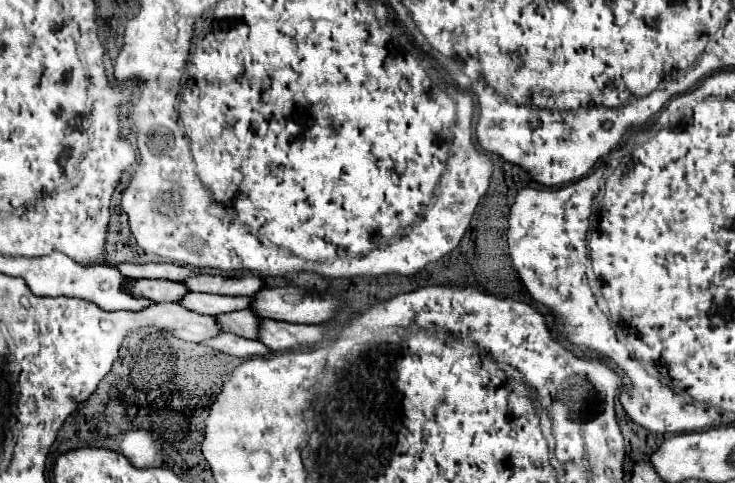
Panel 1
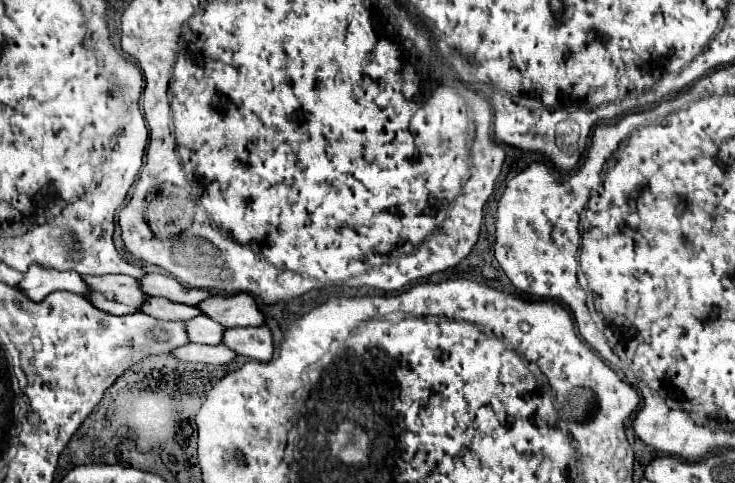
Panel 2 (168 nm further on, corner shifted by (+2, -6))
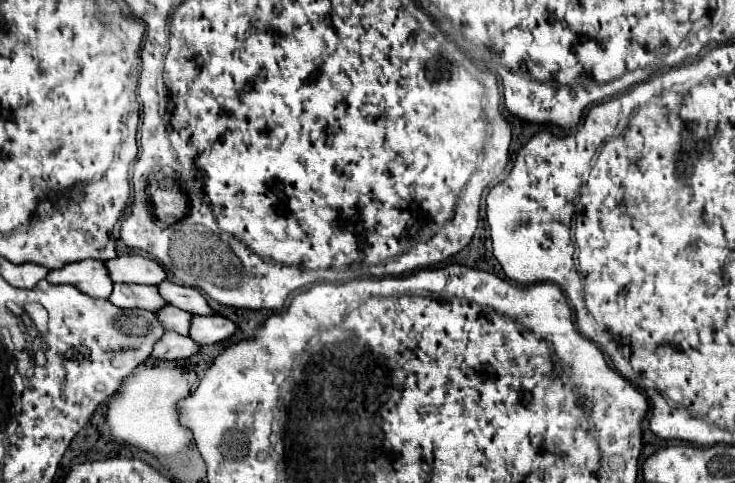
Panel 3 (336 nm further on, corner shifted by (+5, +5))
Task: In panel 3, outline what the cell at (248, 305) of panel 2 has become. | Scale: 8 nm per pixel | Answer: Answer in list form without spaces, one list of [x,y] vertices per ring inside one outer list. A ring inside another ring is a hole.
[[[163,281],[157,291],[161,293],[161,297],[165,297],[165,301],[173,307],[179,307],[187,313],[193,313],[193,315],[209,315],[209,313],[215,313],[205,297],[193,289],[193,287],[185,287],[185,285],[177,285],[177,283],[171,283],[171,281]]]

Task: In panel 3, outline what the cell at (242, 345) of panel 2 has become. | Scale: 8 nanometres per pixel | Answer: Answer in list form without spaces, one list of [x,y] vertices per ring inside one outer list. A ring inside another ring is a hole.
[[[195,315],[189,327],[189,337],[199,345],[219,343],[235,333],[235,323],[221,315]]]

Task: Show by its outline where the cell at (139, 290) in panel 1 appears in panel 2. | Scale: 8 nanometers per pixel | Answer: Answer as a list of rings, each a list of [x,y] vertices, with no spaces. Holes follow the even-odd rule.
[[[108,274],[108,276],[84,276],[92,288],[90,302],[110,314],[132,314],[140,312],[142,304],[148,300],[140,282],[132,276]]]

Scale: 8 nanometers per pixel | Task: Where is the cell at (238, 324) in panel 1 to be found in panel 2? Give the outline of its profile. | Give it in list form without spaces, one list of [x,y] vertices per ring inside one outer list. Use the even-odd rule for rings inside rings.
[[[196,316],[186,322],[188,338],[196,344],[222,344],[224,340],[224,326],[216,324],[216,320],[208,316]]]

